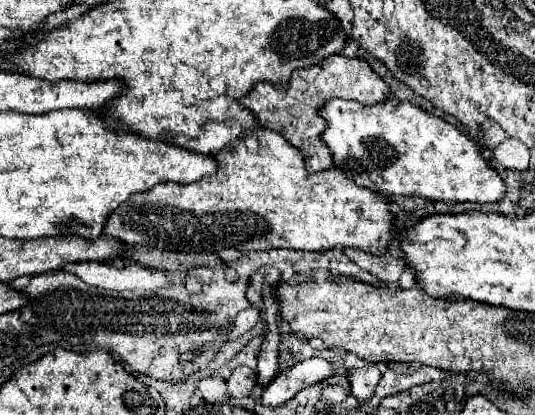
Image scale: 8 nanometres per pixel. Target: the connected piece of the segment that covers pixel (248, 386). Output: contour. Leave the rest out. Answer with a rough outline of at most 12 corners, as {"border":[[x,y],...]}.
{"border":[[250,367],[234,369],[228,393],[234,399],[250,397],[258,377]]}

